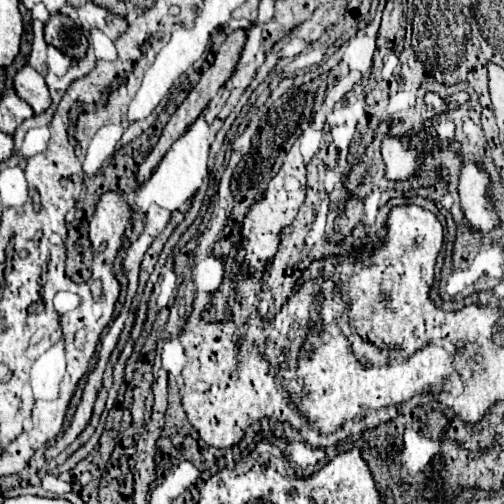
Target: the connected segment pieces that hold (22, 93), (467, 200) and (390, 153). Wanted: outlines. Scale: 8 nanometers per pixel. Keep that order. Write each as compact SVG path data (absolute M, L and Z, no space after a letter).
M24 66L16 78L14 78L14 90L16 94L30 104L34 114L44 112L50 106L50 92L44 82L44 78L30 66Z
M466 164L460 174L460 204L470 220L470 226L478 232L488 234L496 224L498 216L492 210L492 202L486 194L488 188L488 174L480 170L476 164Z
M414 136L410 140L384 138L382 158L386 164L388 180L408 180L418 170L418 150L422 150L424 140Z

